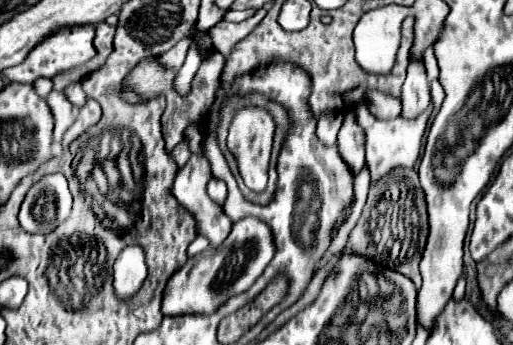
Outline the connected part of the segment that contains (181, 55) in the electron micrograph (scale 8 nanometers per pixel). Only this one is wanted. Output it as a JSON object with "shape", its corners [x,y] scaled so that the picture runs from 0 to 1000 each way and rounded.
{"shape":[[[370,107],[357,110],[337,142],[329,142],[318,159],[310,159],[306,183],[322,188],[333,206],[349,206],[349,194],[361,183],[361,165],[365,165],[365,151],[374,122]]]}

